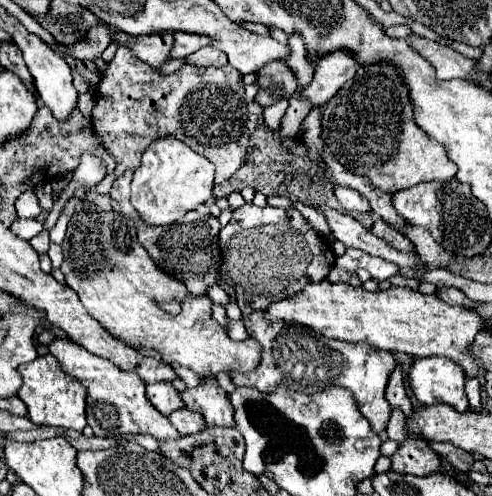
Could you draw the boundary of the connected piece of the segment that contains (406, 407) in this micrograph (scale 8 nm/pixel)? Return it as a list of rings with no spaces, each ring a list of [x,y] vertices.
[[[396,365],[396,367],[394,367],[394,371],[392,371],[390,379],[388,379],[386,399],[388,399],[388,403],[390,403],[392,407],[400,407],[400,409],[406,413],[406,417],[410,415],[412,405],[410,405],[410,401],[408,401],[408,397],[406,397],[404,377],[402,377],[402,369],[400,369],[400,365]]]

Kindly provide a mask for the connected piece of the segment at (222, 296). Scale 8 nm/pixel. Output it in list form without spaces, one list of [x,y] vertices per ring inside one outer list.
[[[214,285],[214,287],[210,287],[210,291],[208,291],[208,297],[212,299],[212,303],[216,303],[216,305],[222,305],[222,307],[226,307],[228,303],[230,303],[230,297],[228,297],[228,293],[220,287],[220,285]]]

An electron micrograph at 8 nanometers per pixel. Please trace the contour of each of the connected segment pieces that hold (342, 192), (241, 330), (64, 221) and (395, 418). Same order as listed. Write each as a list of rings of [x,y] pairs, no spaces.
[[[334,185],[334,195],[340,201],[340,205],[348,211],[360,211],[360,213],[370,213],[370,205],[366,203],[366,199],[350,189],[350,187],[342,187],[342,185]]]
[[[228,320],[228,334],[235,341],[244,341],[249,335],[242,320]]]
[[[61,213],[60,217],[54,228],[50,231],[50,241],[56,244],[61,244],[64,241],[64,237],[66,235],[66,229],[68,226],[70,218]]]
[[[392,409],[392,417],[388,421],[388,427],[386,427],[386,433],[390,439],[402,443],[406,439],[406,433],[404,433],[404,423],[406,423],[406,417],[400,409]]]

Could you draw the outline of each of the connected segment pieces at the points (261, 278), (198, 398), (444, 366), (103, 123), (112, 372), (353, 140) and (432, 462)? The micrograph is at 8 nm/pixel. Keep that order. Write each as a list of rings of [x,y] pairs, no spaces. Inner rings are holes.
[[[246,203],[234,209],[230,223],[220,231],[220,249],[224,257],[222,281],[236,289],[236,303],[244,319],[270,303],[302,291],[308,283],[320,283],[336,261],[326,239],[294,207],[280,209]]]
[[[200,375],[202,381],[194,389],[180,391],[188,409],[202,413],[206,425],[234,427],[234,409],[230,407],[228,393],[218,385],[216,375]]]
[[[416,359],[408,373],[408,381],[422,405],[448,403],[460,413],[468,411],[468,399],[464,391],[466,375],[452,359]]]
[[[118,47],[114,59],[106,65],[104,77],[100,85],[96,87],[96,105],[92,109],[92,125],[96,133],[104,139],[106,149],[116,157],[118,167],[114,171],[114,177],[122,175],[122,171],[134,171],[138,169],[140,157],[146,151],[150,143],[162,137],[174,137],[182,143],[186,143],[192,151],[198,151],[204,155],[210,163],[216,167],[216,185],[228,181],[244,163],[248,155],[248,141],[252,133],[264,125],[264,107],[256,101],[244,99],[244,83],[242,75],[234,71],[234,67],[194,67],[184,65],[182,69],[174,71],[172,75],[160,75],[154,67],[148,63],[142,63],[130,51],[130,47]]]
[[[54,339],[50,343],[50,353],[60,361],[62,369],[82,379],[82,383],[88,387],[88,399],[86,399],[86,419],[92,427],[94,435],[108,437],[108,439],[122,439],[124,435],[152,435],[158,441],[170,441],[178,439],[178,431],[174,431],[168,417],[158,415],[154,407],[150,407],[150,401],[146,399],[144,383],[134,375],[132,371],[122,371],[118,365],[110,363],[108,359],[102,359],[84,347],[68,341],[68,339]]]
[[[388,61],[360,67],[326,103],[322,139],[346,169],[368,177],[374,187],[392,195],[418,183],[450,181],[456,175],[456,165],[448,159],[446,149],[414,123],[410,91],[398,67]]]
[[[406,439],[398,451],[392,455],[392,471],[412,473],[412,475],[432,475],[440,467],[440,457],[436,451],[422,439]]]

